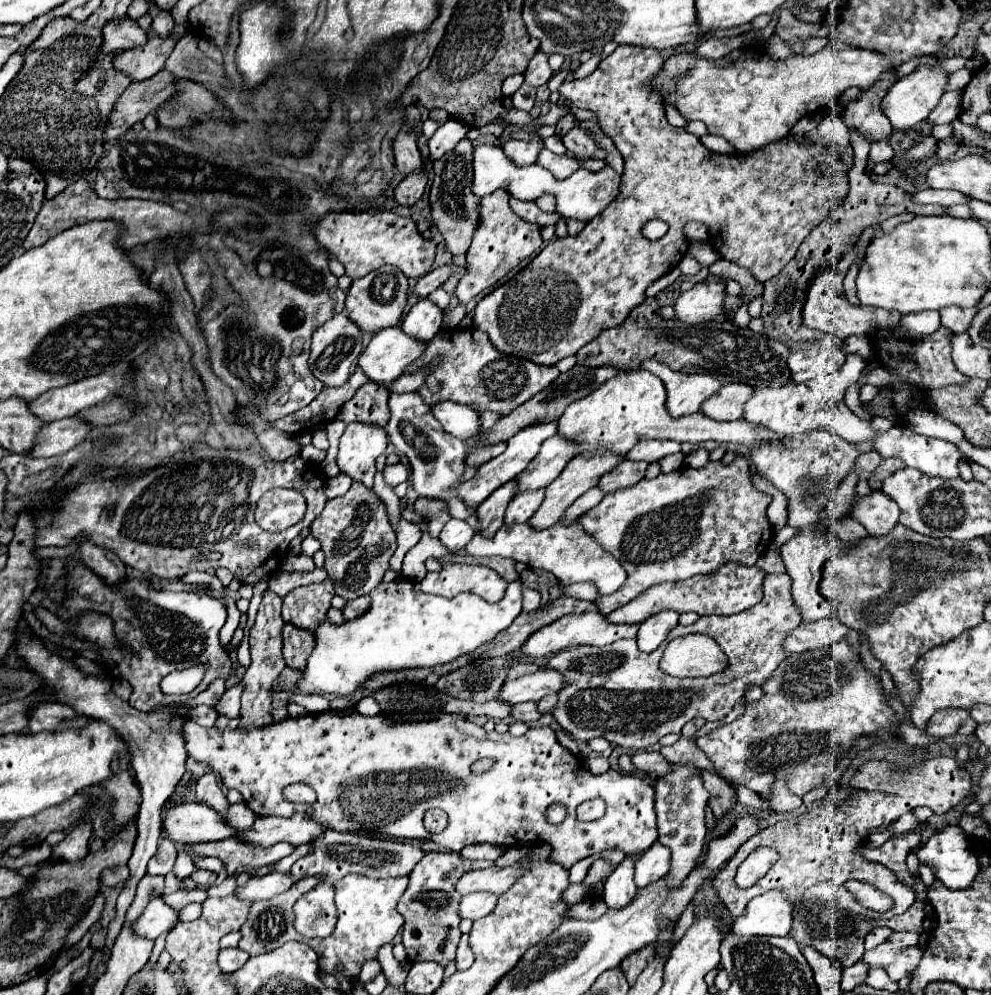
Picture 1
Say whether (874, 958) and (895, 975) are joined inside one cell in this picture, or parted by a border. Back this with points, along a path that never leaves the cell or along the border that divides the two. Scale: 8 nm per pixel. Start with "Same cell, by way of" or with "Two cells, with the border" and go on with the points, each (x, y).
Two cells, with the border (884, 969), (886, 965), (890, 965), (890, 963), (898, 959), (902, 949), (918, 946)

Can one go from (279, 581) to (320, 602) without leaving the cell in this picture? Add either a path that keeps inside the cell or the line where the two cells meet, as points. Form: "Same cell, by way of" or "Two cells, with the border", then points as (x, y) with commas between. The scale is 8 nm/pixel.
Two cells, with the border (283, 598), (290, 591), (298, 587), (319, 583), (328, 578)

